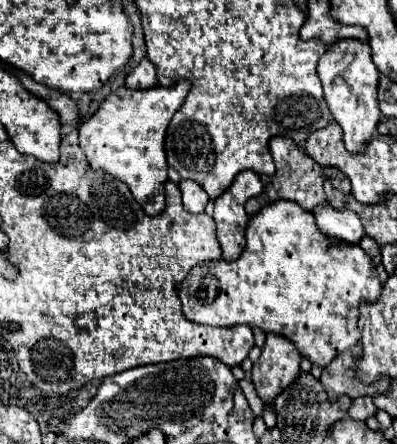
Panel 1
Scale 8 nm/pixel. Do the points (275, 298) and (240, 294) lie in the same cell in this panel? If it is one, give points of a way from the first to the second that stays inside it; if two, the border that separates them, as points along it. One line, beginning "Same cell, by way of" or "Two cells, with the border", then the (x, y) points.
Same cell, by way of (244, 293)

